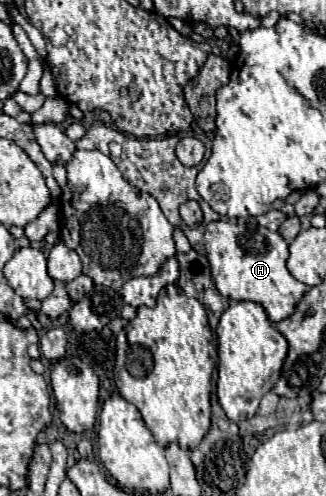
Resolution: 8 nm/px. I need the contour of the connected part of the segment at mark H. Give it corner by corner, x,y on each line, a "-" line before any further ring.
218,220
208,224
204,242
218,292
232,300
250,300
262,304
268,318
276,324
290,318
296,304
310,290
304,282
296,280
288,272
288,244
278,232
258,224
230,224

